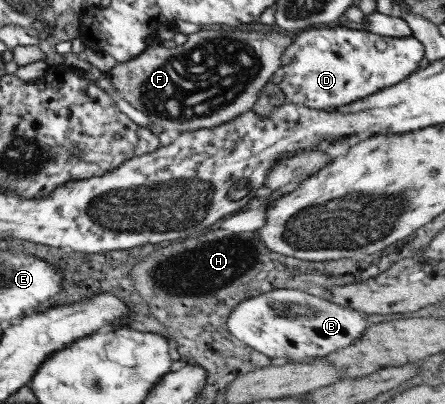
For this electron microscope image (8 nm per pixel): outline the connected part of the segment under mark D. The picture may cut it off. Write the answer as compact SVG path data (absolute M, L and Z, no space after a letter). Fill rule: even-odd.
M318 26L293 36L291 46L281 54L281 66L273 75L281 73L277 86L288 103L323 110L370 97L375 91L401 82L419 68L423 56L423 45L411 34L391 38L361 29Z

